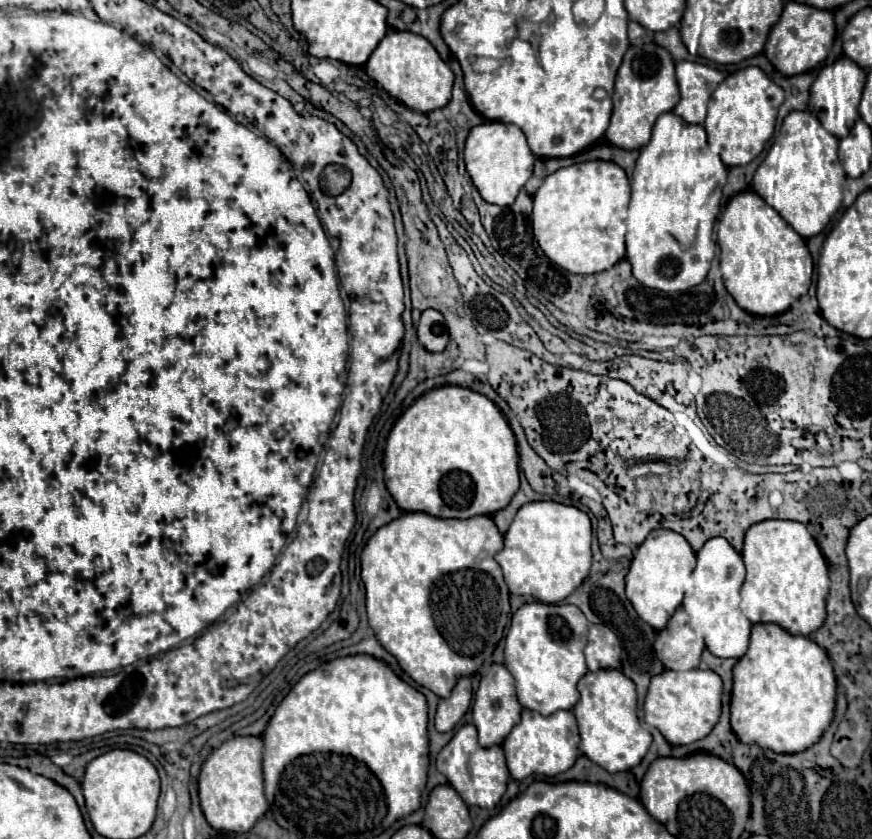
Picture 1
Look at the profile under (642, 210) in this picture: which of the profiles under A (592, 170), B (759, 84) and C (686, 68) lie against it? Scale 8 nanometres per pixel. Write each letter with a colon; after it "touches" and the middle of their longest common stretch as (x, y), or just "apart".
A: touches (628, 215)
B: touches (705, 131)
C: touches (684, 119)

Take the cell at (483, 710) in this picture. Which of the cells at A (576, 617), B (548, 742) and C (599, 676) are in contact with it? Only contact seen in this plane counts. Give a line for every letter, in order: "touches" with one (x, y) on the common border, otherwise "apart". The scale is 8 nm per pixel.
A: touches (513, 683)
B: touches (512, 727)
C: apart

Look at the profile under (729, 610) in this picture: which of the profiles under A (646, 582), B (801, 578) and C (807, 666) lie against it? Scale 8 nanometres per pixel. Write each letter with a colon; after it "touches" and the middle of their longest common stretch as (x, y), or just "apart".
A: touches (692, 580)
B: touches (740, 589)
C: touches (748, 643)

